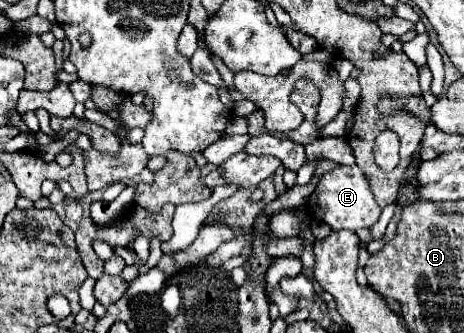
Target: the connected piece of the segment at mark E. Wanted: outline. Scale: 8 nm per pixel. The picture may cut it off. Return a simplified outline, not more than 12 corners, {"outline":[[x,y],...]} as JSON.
{"outline":[[333,169],[307,201],[313,219],[357,231],[379,221],[365,173]]}

